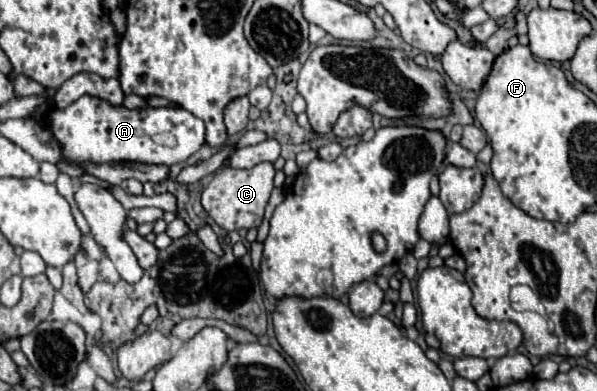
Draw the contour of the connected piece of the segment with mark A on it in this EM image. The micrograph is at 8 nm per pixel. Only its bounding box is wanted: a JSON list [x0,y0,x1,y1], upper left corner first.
[45,96,205,164]

